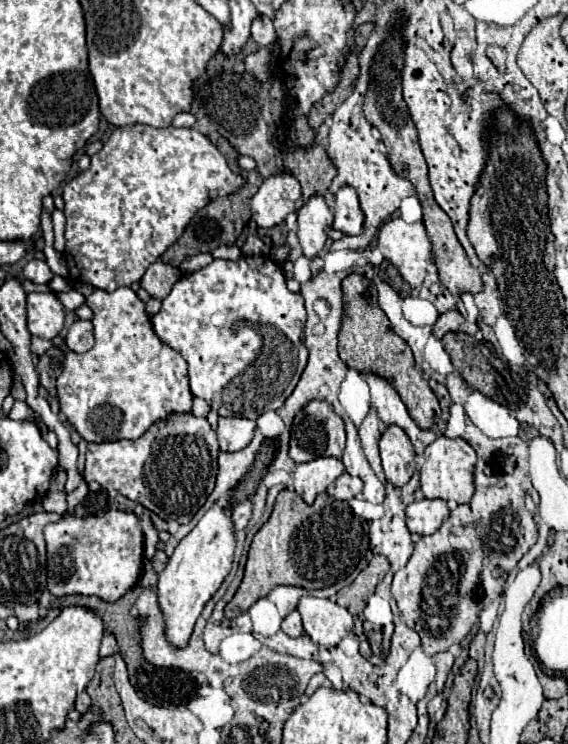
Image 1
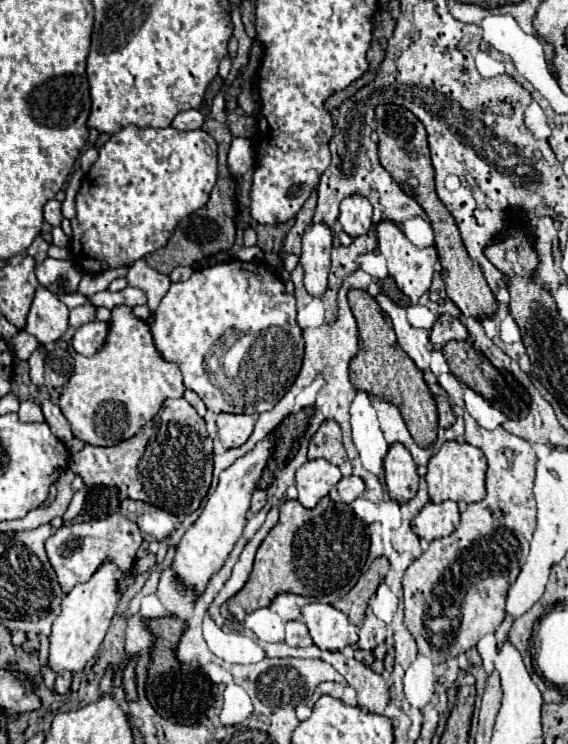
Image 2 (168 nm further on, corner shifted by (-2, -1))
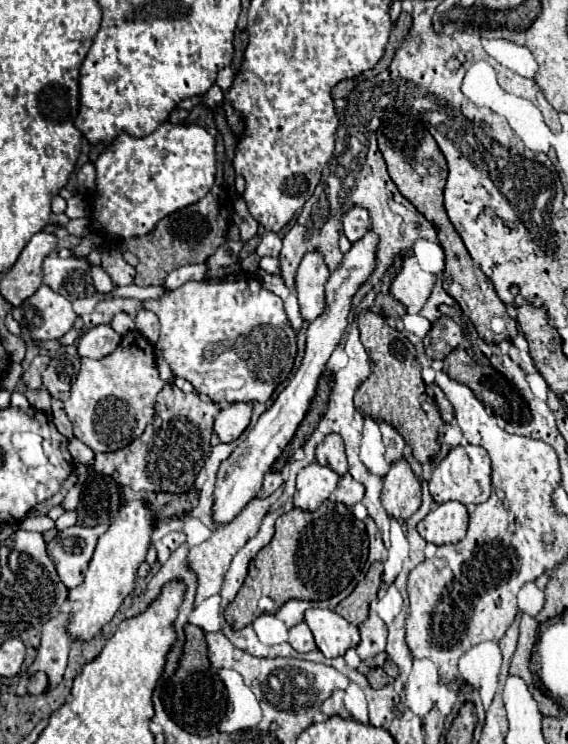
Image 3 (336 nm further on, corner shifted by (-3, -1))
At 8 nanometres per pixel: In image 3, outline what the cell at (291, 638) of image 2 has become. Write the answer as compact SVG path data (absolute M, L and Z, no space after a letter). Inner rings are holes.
M297 623L291 631L289 631L289 645L297 651L297 653L307 653L313 651L317 645L313 641L313 633L305 623Z

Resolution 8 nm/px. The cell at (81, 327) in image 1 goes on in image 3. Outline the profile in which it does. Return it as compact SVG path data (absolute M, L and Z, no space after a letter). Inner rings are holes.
M97 325L79 337L77 349L81 357L103 359L109 353L113 353L119 347L119 343L121 337L111 329L111 325Z

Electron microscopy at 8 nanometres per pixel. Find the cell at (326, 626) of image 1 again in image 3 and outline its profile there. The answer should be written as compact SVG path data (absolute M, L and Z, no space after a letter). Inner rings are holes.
M307 609L305 623L327 659L345 655L347 649L359 645L359 629L331 609Z

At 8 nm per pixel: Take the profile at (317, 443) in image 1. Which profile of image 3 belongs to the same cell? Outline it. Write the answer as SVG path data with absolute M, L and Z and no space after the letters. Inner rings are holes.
M327 435L325 441L317 447L317 463L333 469L337 475L347 473L347 457L345 457L345 445L339 435Z

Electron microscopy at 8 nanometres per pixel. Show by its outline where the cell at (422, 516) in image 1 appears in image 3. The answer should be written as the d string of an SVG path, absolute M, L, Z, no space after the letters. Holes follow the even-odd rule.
M447 501L441 505L433 505L431 513L419 521L419 535L435 545L459 543L467 533L469 513L467 507L459 501Z

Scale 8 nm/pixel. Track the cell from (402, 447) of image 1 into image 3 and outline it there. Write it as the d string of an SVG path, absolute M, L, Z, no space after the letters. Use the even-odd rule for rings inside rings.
M405 459L391 465L383 477L383 507L393 519L409 519L421 507L421 483Z

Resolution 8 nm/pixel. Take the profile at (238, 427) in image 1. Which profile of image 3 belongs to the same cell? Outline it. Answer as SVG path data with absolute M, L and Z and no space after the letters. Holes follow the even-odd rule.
M231 403L225 405L219 415L215 417L215 433L219 435L221 443L235 441L249 425L251 419L251 405L249 403Z

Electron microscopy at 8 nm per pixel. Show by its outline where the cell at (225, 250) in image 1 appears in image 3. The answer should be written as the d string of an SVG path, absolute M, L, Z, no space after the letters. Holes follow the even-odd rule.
M265 233L259 247L257 247L257 255L263 257L263 255L271 255L271 257L277 257L281 251L281 239L277 233Z

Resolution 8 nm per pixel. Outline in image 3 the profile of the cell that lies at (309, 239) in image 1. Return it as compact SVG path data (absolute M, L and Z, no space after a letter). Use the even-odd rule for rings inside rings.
M307 253L297 269L295 289L299 297L301 317L305 321L315 321L325 309L325 283L329 279L329 269L319 253Z

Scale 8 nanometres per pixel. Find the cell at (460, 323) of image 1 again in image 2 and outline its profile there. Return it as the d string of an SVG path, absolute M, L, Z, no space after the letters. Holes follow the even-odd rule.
M444 313L438 317L430 331L430 343L434 349L442 349L452 339L468 339L468 329L460 319Z

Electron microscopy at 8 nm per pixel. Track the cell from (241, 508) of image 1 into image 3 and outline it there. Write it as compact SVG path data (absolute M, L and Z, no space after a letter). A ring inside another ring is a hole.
M269 471L267 475L265 475L265 481L263 481L263 491L261 491L261 495L263 497L269 497L279 485L283 483L283 477L281 477L281 473L277 473L277 471Z

